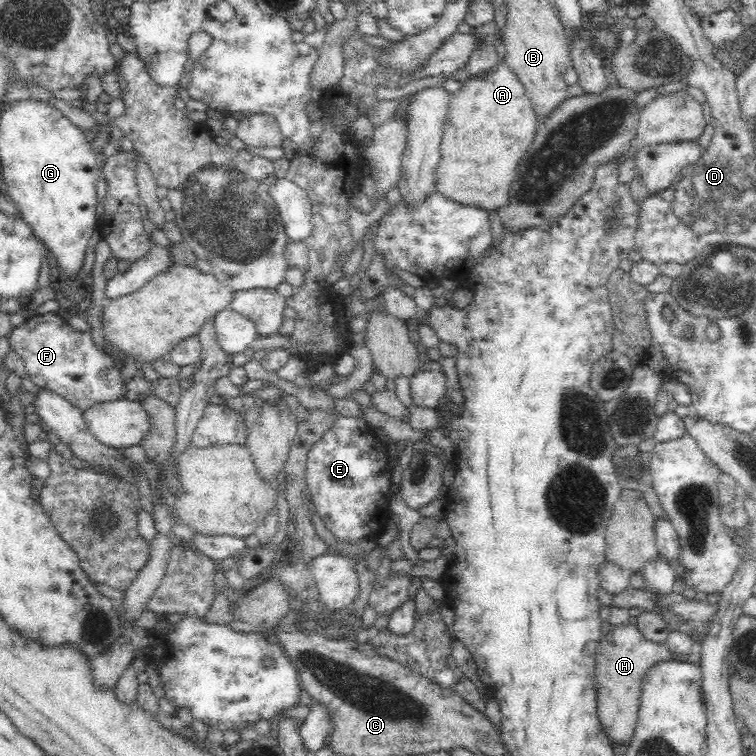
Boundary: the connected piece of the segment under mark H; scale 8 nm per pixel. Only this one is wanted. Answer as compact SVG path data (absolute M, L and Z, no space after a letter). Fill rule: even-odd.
M634 622L611 629L601 638L596 657L597 715L610 742L624 744L630 742L635 733L646 671L660 661L684 661L687 655L673 653L666 645L645 639Z

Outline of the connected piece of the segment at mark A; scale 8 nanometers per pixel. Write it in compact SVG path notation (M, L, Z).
M504 60L487 73L470 77L450 99L440 142L440 160L435 170L436 191L447 199L491 212L509 205L509 190L519 162L533 144L539 124L524 85Z

